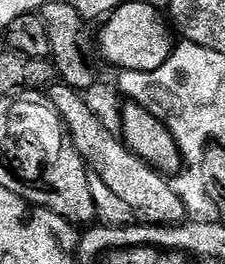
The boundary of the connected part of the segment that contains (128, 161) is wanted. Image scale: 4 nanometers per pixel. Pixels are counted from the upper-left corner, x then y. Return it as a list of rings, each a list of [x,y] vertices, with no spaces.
[[[55,84],[49,87],[48,101],[61,114],[66,133],[74,141],[74,146],[86,161],[90,173],[100,176],[100,180],[104,180],[104,184],[108,184],[108,188],[112,188],[112,192],[116,192],[116,196],[120,196],[120,200],[128,204],[131,215],[139,223],[173,226],[185,219],[182,217],[186,214],[186,206],[182,203],[181,196],[166,183],[167,175],[155,170],[141,156],[134,154],[123,139],[112,136],[88,108],[79,91],[65,84]]]

